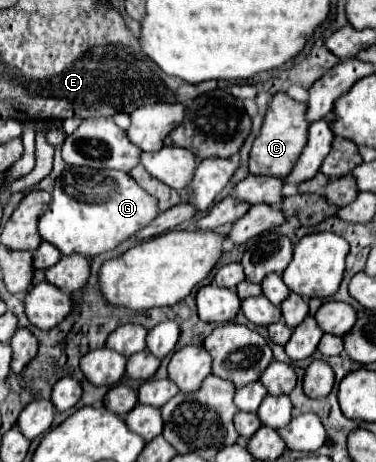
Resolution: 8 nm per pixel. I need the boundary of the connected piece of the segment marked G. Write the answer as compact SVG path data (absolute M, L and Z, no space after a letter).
M65 166L53 190L49 210L39 218L41 238L61 250L61 254L97 256L117 248L121 242L135 236L153 218L157 218L157 198L151 198L127 172L95 170Z

